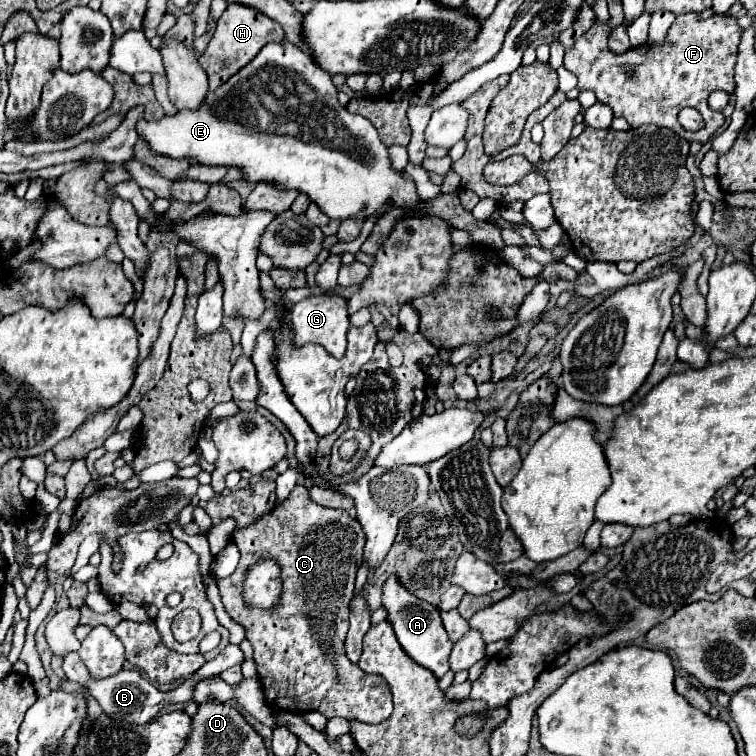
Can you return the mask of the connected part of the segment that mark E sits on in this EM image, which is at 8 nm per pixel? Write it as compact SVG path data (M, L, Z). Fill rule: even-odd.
M286 39L264 45L246 67L230 77L220 89L208 93L198 111L178 111L174 117L164 117L152 123L142 119L138 125L138 135L158 155L168 155L174 159L192 157L204 165L240 165L246 173L244 179L248 181L270 181L280 189L298 189L300 193L308 193L308 197L320 205L330 219L338 221L356 215L362 207L366 207L366 217L370 217L374 211L386 211L388 199L394 201L394 207L410 207L418 201L414 181L390 169L388 149L380 143L374 125L364 117L348 113L336 101L332 77L302 49ZM316 97L324 97L324 101L336 109L336 117L340 117L340 125L344 125L342 131L326 129L316 123Z

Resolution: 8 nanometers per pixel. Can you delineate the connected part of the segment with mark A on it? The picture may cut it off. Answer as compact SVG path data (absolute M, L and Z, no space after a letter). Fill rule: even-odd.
M390 575L382 587L382 607L388 611L388 621L394 627L394 633L398 637L398 643L402 645L402 649L422 667L430 669L438 679L450 669L448 657L452 651L452 641L448 639L448 633L440 621L440 611L418 599L416 595L412 595L398 579L398 575Z

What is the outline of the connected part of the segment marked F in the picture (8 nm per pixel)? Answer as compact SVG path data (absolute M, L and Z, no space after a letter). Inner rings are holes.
M686 13L678 15L676 21L672 23L672 29L668 37L672 37L672 45L660 45L656 47L648 43L635 47L620 55L614 55L608 51L608 35L610 27L608 25L592 25L576 43L572 49L566 51L564 55L564 67L572 71L578 77L578 89L580 91L592 91L596 93L600 103L606 103L612 107L614 117L624 117L630 127L640 127L640 125L658 125L658 127L668 127L680 137L688 141L698 141L706 143L712 139L712 135L724 125L724 115L718 111L712 111L708 107L708 95L712 91L726 91L734 93L736 91L736 81L734 81L734 67L738 61L738 45L744 29L738 25L738 21L730 15L712 15L708 19L700 19L696 13ZM682 107L696 107L704 119L704 127L698 131L686 131L678 123L678 111Z

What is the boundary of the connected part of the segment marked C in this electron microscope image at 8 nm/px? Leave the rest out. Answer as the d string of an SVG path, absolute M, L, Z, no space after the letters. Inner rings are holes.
M298 485L272 511L248 527L236 529L232 539L240 549L240 563L230 577L216 583L226 612L243 626L246 639L254 647L254 661L268 705L292 713L314 709L324 717L358 719L364 723L386 721L392 713L388 683L376 673L362 671L344 653L348 603L366 543L360 523L344 509L330 509L310 501L308 489ZM264 557L272 557L282 565L284 597L280 609L250 609L242 597L244 569Z

